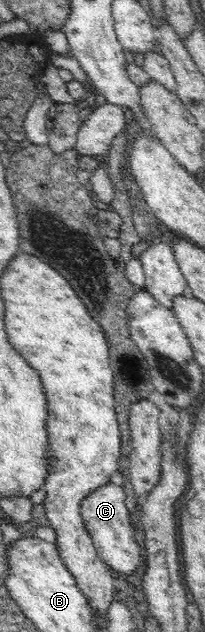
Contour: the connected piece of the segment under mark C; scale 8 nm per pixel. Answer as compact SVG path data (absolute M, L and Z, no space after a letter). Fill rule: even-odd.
M112 482L95 488L82 500L81 511L87 532L91 533L96 551L104 563L119 572L132 572L141 564L141 550L135 541L136 530L131 523L131 514L126 505L127 492L125 487Z

